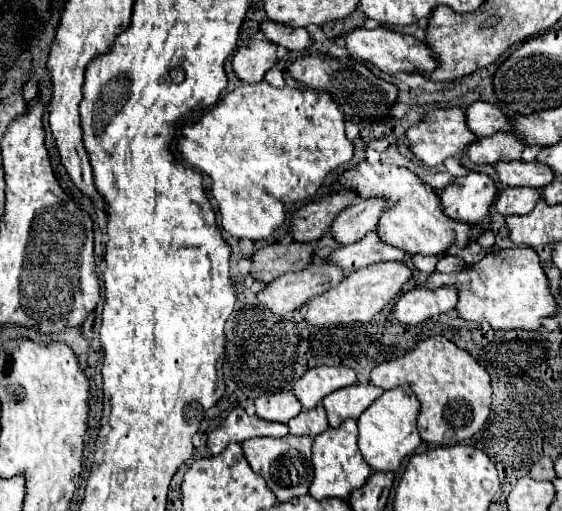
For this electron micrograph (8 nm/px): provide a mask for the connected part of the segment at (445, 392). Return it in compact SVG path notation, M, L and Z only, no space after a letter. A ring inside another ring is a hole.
M443 335L429 337L403 357L395 361L385 361L371 371L371 383L381 389L393 389L397 385L409 383L411 391L421 403L417 427L421 439L435 445L455 445L473 437L489 417L491 405L491 383L489 373L481 367L467 351L459 349L455 343Z

